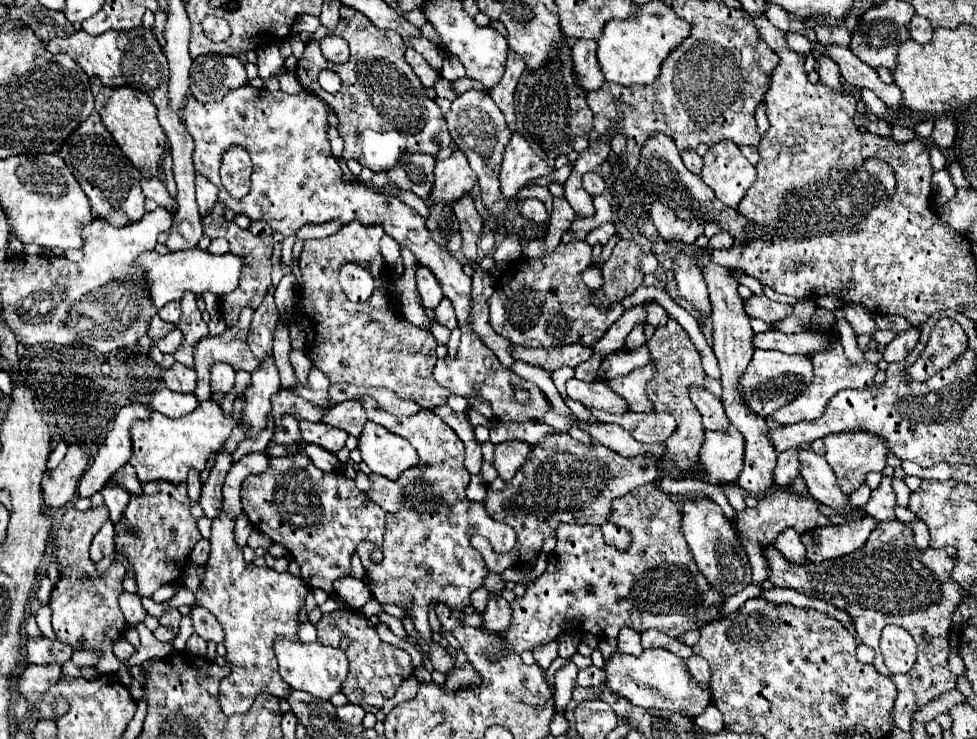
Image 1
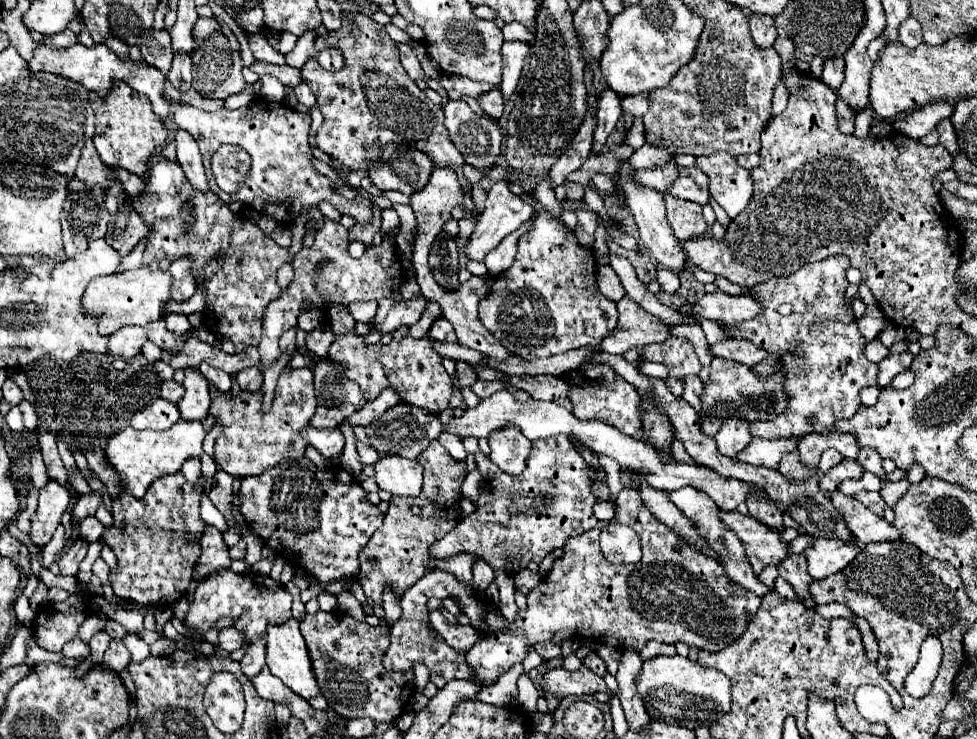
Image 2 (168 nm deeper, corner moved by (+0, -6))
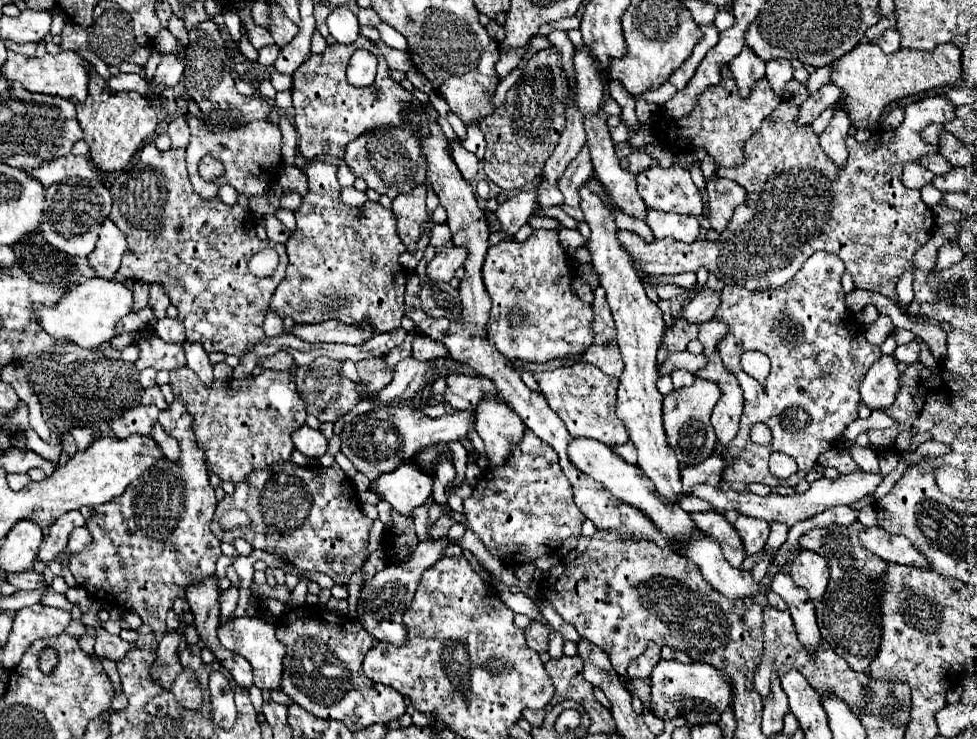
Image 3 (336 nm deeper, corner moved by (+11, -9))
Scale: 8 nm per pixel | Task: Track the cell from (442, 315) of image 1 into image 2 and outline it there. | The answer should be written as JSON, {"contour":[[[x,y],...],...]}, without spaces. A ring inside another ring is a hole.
{"contour":[[[438,317],[438,319],[432,323],[428,335],[430,335],[432,339],[438,339],[438,341],[454,341],[454,343],[458,341],[458,339],[456,339],[456,333],[452,331],[452,323],[448,323],[448,319],[444,319],[444,317]]]}

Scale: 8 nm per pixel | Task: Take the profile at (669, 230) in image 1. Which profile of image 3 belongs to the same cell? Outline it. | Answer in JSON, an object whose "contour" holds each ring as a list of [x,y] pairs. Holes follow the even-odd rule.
{"contour":[[[647,210],[647,226],[655,238],[673,238],[679,242],[693,242],[699,236],[699,220],[681,214],[663,214],[659,210]]]}

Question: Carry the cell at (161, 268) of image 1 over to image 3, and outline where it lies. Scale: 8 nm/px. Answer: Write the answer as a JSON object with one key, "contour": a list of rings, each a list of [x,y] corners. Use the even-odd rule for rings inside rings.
{"contour":[[[91,278],[83,280],[77,288],[67,290],[63,298],[55,306],[33,306],[33,314],[37,314],[37,322],[41,328],[53,338],[67,338],[81,348],[97,348],[103,342],[115,336],[115,324],[131,312],[133,294],[131,290],[117,280]]]}

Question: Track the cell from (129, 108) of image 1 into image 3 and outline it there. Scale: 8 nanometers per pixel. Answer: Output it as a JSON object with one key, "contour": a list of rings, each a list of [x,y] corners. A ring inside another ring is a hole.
{"contour":[[[93,72],[93,78],[89,78],[87,100],[77,102],[75,108],[85,142],[91,148],[89,154],[105,172],[123,170],[131,156],[153,138],[157,128],[157,112],[139,92],[113,92],[109,90],[107,80],[103,80],[97,72]]]}

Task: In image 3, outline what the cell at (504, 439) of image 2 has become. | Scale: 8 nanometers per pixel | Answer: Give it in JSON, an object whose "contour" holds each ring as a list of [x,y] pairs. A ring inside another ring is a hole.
{"contour":[[[483,398],[477,404],[477,426],[481,440],[485,442],[485,450],[489,456],[491,468],[501,466],[509,456],[511,448],[521,442],[525,432],[525,424],[515,414],[513,408],[507,406],[501,398]]]}

